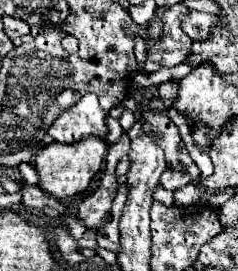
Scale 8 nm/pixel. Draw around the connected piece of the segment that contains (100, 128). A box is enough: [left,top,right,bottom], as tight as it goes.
[51,94,107,142]

